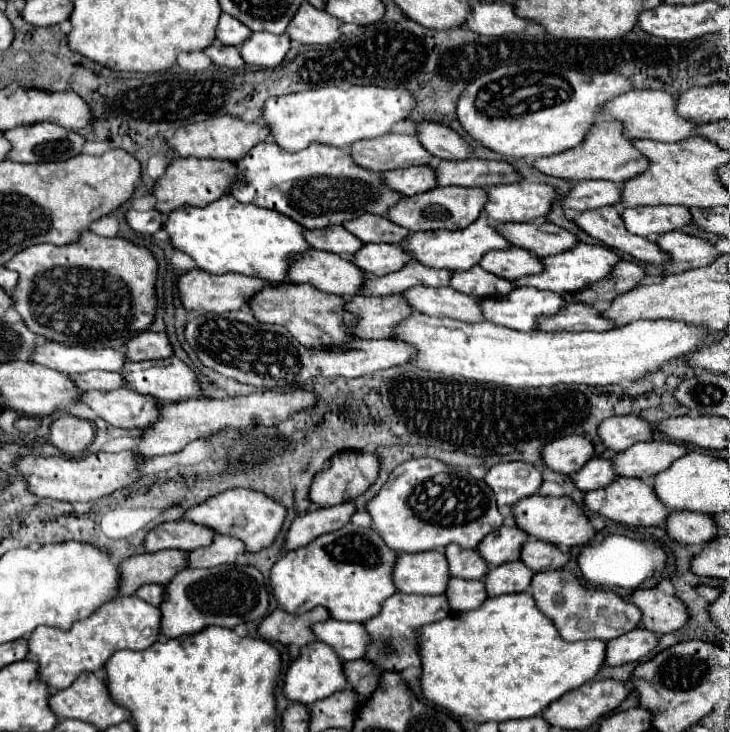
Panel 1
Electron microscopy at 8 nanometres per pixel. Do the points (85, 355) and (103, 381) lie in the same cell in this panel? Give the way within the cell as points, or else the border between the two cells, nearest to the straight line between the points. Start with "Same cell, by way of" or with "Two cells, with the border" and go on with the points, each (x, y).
Two cells, with the border (70, 375), (86, 374), (91, 370), (102, 370), (121, 373)

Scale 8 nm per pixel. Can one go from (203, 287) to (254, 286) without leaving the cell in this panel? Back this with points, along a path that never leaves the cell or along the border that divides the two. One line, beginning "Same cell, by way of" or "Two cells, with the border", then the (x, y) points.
Same cell, by way of (228, 293)

